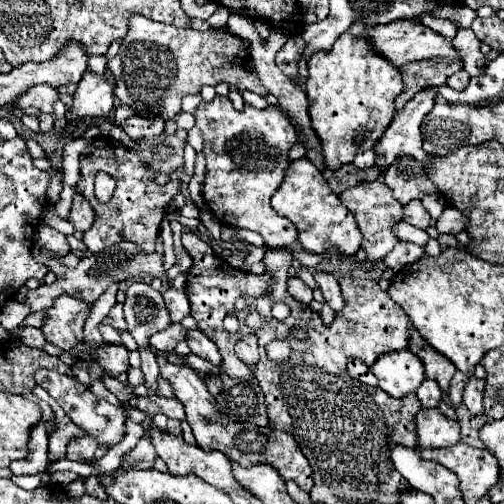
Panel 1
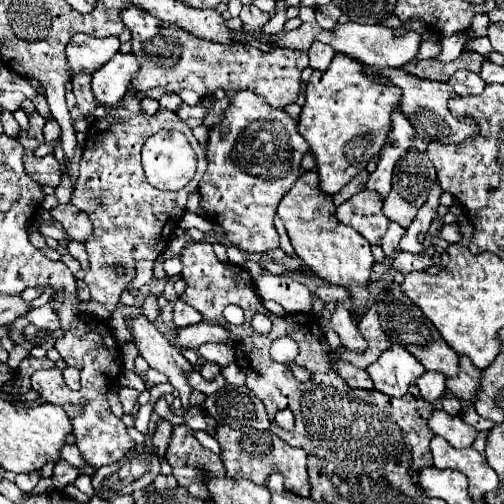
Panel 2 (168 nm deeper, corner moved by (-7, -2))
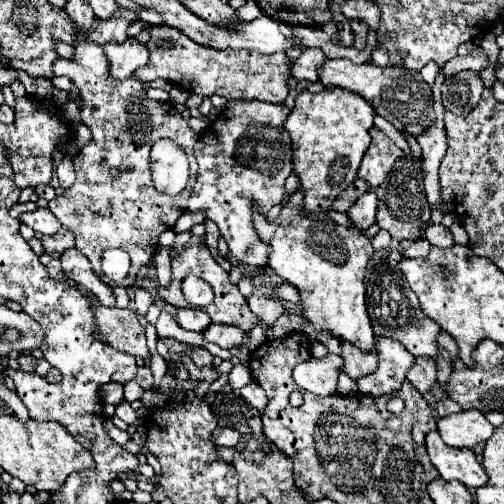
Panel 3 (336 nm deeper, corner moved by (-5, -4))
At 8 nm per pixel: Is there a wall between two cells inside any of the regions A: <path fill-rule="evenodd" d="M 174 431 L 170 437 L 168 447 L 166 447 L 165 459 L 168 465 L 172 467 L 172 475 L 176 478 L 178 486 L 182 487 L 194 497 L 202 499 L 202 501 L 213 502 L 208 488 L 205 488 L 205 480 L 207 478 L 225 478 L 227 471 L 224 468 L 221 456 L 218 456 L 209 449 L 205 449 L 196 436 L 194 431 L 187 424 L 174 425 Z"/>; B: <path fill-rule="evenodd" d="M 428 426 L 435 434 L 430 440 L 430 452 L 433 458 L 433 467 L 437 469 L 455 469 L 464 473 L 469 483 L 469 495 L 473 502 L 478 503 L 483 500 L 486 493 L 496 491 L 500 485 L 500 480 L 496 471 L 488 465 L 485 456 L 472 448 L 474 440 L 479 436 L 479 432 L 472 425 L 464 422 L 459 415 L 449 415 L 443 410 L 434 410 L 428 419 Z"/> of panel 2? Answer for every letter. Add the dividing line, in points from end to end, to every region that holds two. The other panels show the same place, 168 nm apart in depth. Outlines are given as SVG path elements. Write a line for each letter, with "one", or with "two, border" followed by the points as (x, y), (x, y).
A: one
B: two, border (435, 435), (441, 436), (449, 444), (457, 448), (471, 447)

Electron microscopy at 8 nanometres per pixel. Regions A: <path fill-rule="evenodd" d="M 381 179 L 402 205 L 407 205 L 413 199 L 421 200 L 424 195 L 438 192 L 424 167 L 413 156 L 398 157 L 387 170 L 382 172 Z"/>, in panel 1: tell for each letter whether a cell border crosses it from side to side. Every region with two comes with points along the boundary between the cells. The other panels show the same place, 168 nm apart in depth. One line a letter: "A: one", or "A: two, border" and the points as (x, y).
A: one

